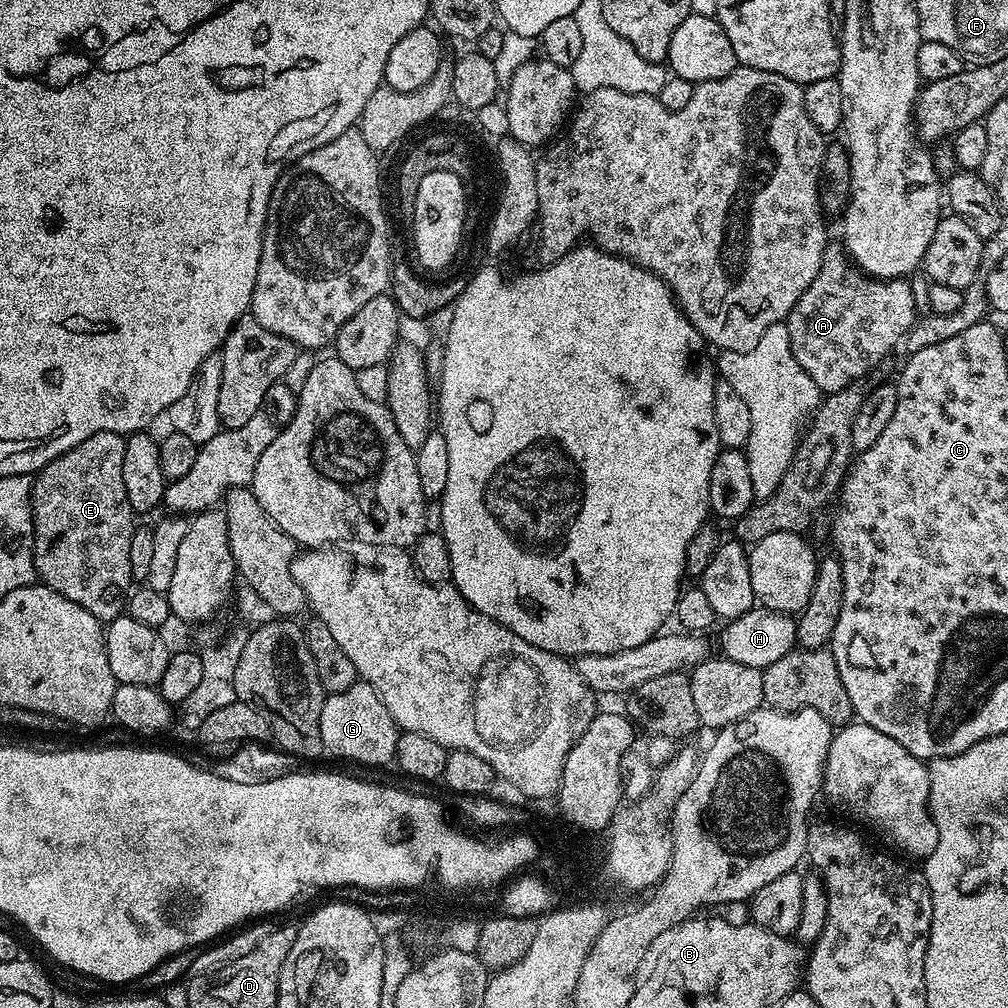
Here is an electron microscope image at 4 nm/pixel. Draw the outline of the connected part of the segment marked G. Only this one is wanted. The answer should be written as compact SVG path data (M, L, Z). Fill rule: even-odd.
M358 682L350 686L350 690L325 695L320 725L325 749L344 760L384 764L395 757L398 726L392 721L380 695L368 684Z

